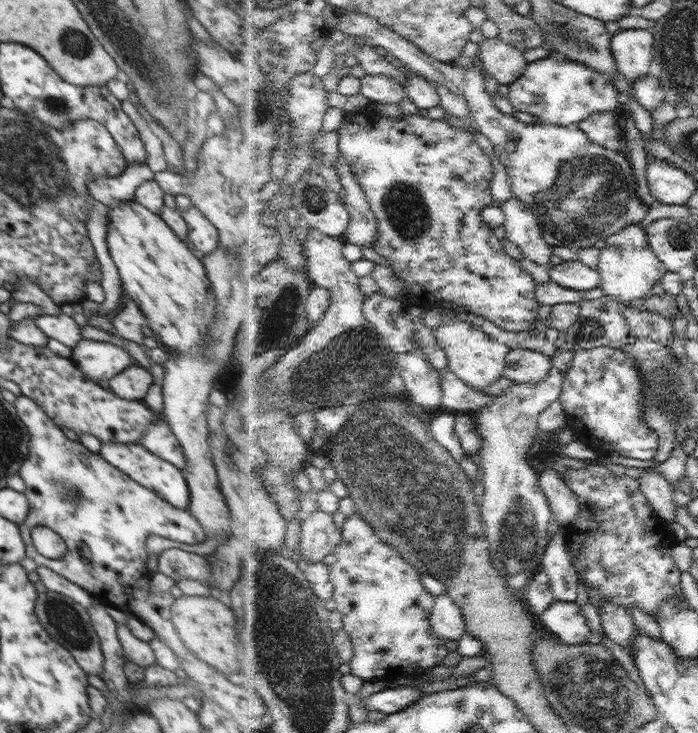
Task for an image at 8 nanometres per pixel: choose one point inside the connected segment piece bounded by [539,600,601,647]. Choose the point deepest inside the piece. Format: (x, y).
(567, 620)

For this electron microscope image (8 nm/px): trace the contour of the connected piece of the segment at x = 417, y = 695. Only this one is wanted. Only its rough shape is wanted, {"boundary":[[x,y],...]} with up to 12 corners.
{"boundary":[[387,688],[367,698],[368,712],[396,715],[420,700],[424,690]]}

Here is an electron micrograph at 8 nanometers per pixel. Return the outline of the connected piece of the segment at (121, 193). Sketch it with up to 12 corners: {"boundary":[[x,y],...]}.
{"boundary":[[132,165],[118,176],[89,179],[89,195],[108,206],[135,200],[152,180],[148,165]]}

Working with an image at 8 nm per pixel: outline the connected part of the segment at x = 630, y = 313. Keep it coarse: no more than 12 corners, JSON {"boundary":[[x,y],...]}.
{"boundary":[[626,306],[632,336],[674,344],[673,319],[646,309]]}

